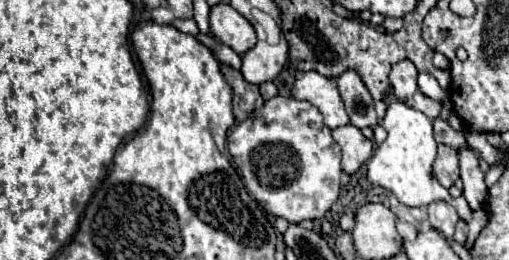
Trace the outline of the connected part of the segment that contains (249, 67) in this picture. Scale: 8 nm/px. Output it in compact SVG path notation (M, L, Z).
M257 22L253 26L257 32L257 44L243 54L241 74L251 84L263 84L263 82L275 80L277 74L283 70L283 66L289 58L287 56L289 44L287 44L285 36L281 36L277 46L269 46L265 40L263 26Z

